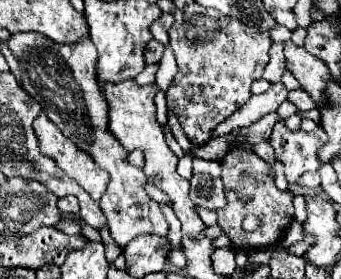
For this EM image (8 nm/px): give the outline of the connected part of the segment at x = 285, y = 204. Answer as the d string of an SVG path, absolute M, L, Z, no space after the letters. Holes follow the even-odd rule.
M236 146L222 158L222 182L226 188L228 204L216 210L218 224L232 238L234 248L270 248L278 242L280 230L294 220L294 194L290 190L280 190L270 176L270 166L252 148ZM246 214L256 214L262 226L256 232L246 232L242 228L242 218Z

